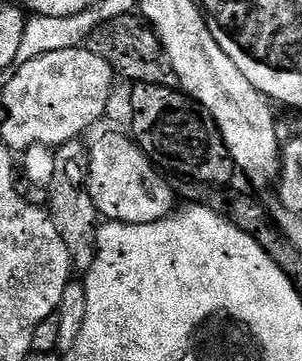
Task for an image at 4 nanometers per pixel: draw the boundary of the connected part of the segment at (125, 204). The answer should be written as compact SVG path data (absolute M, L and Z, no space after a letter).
M106 134L96 139L94 146L92 142L89 152L90 175L86 187L103 219L124 224L152 224L175 213L175 187L166 183L167 175L156 169L133 137Z

